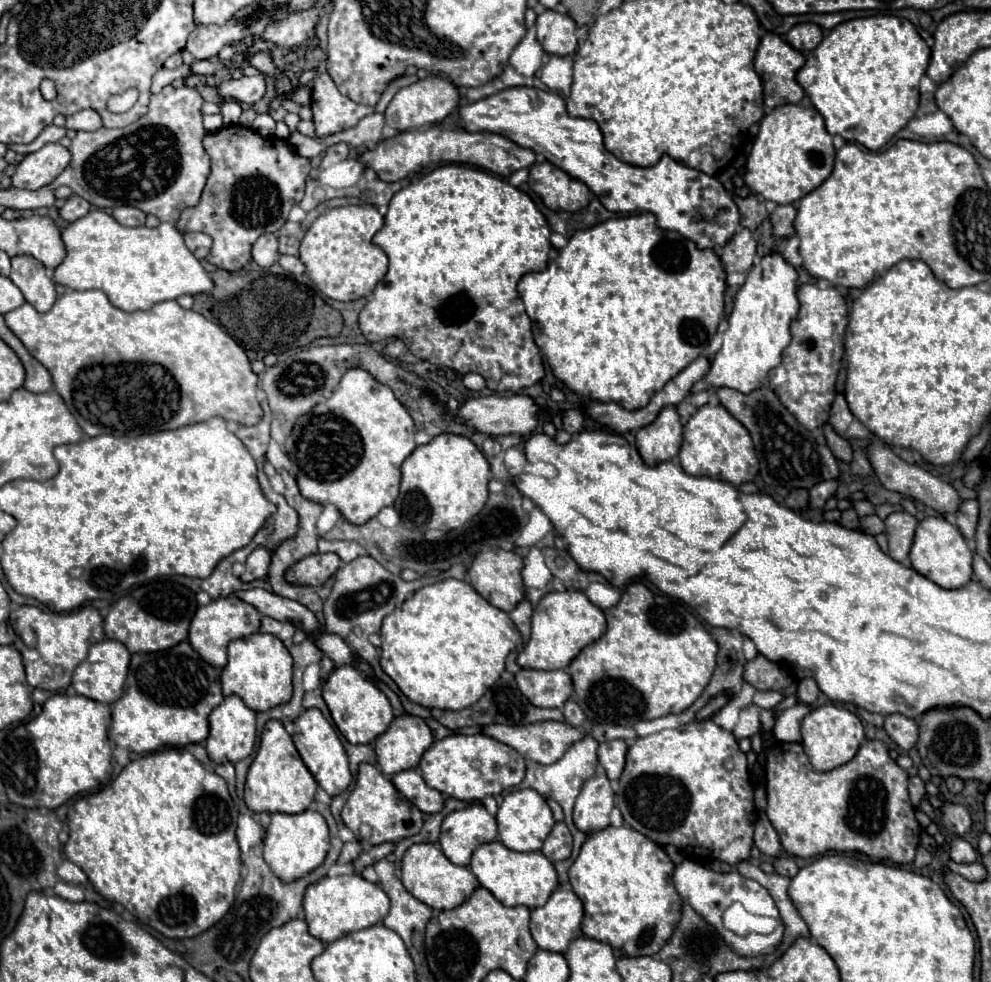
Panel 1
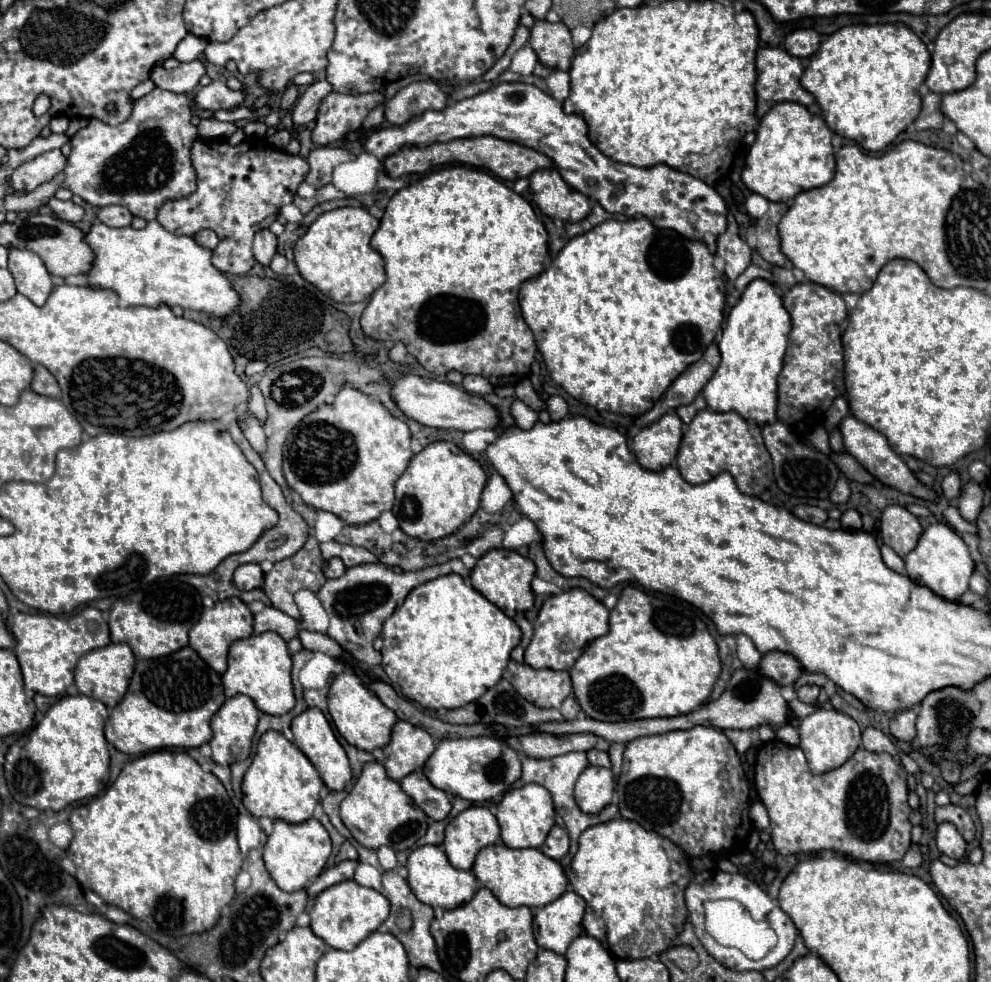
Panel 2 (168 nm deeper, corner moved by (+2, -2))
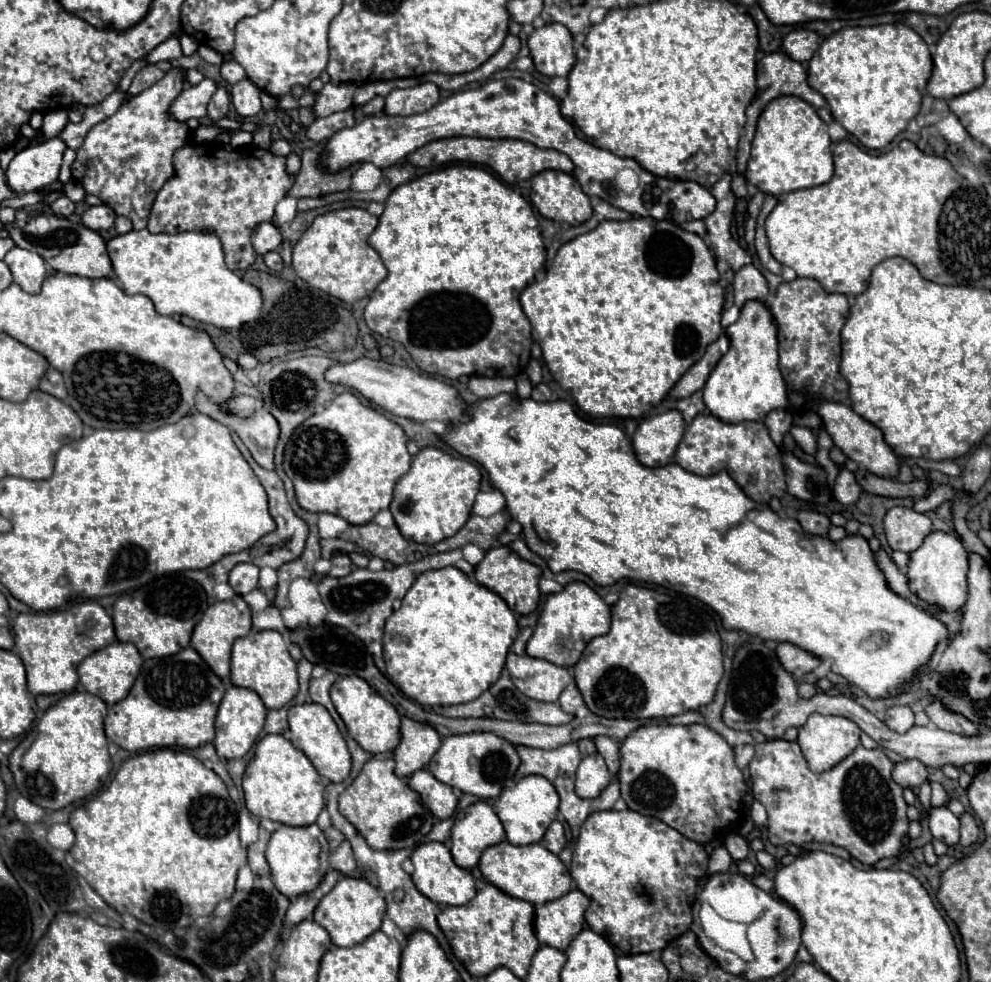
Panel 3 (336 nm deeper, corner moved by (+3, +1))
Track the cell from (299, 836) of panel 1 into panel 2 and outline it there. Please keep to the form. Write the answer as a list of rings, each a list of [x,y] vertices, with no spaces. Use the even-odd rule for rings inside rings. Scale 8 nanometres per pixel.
[[[310,818],[302,824],[288,824],[284,820],[276,820],[274,832],[268,836],[264,846],[264,864],[278,888],[282,888],[284,892],[296,892],[306,888],[324,870],[330,852],[330,836],[318,820]]]

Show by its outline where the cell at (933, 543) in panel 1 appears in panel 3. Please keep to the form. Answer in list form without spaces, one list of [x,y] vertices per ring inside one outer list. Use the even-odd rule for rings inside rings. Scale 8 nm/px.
[[[933,531],[925,537],[919,549],[911,553],[909,559],[909,587],[919,599],[939,605],[943,611],[957,611],[967,601],[967,571],[969,571],[969,553],[963,543],[953,533]]]

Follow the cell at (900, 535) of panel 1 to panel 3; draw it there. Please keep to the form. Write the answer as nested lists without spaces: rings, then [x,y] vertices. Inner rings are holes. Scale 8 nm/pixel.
[[[909,507],[889,509],[883,519],[883,525],[889,547],[905,553],[915,551],[931,533],[931,519]]]

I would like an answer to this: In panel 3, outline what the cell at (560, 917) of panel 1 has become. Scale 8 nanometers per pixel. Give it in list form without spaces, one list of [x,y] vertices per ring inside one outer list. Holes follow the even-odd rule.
[[[573,889],[567,895],[535,907],[535,937],[541,945],[565,951],[573,937],[585,925],[585,909],[589,899]]]

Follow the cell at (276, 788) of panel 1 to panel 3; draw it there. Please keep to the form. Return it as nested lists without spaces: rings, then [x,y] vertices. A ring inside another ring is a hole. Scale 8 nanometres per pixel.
[[[265,735],[257,743],[255,755],[243,775],[245,805],[255,817],[267,817],[271,821],[297,827],[311,825],[323,809],[323,791],[325,785],[321,783],[317,769],[311,765],[303,751],[293,747],[289,739],[283,735]]]

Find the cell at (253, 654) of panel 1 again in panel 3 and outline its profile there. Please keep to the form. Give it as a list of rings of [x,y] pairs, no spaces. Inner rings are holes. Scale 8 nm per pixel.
[[[277,631],[249,633],[233,643],[231,683],[255,691],[267,709],[281,709],[297,695],[297,667],[287,651],[287,643]]]

